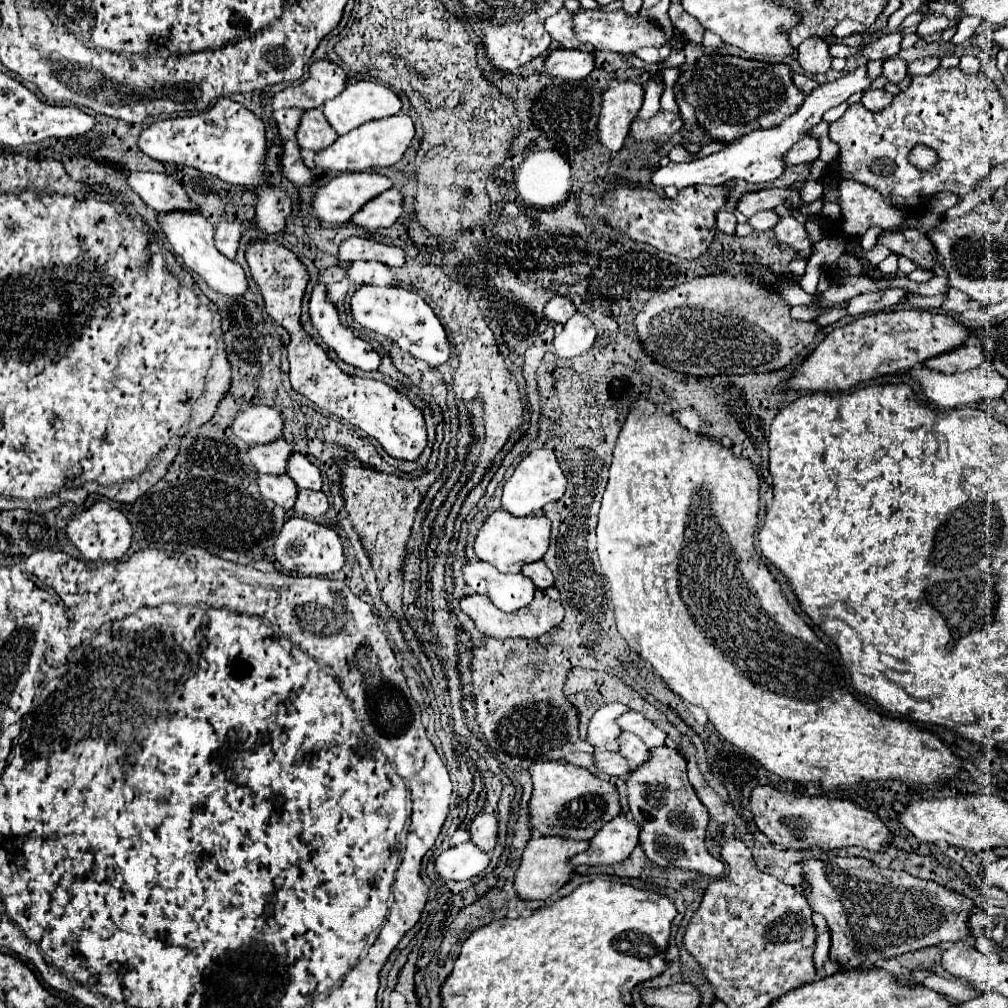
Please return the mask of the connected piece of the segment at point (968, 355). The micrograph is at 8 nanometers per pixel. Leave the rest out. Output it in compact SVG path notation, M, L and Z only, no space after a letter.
M958 345L946 353L934 355L926 359L922 365L936 371L968 371L986 363L986 355L982 355L982 345Z

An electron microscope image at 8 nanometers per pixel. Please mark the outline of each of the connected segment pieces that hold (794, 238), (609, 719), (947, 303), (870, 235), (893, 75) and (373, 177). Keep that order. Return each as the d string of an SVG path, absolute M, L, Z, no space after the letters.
M782 215L772 231L774 231L778 241L788 243L800 255L810 255L812 253L812 239L810 239L806 227L800 221L796 221L792 215Z
M610 703L606 707L600 707L588 723L588 743L592 743L596 749L618 751L616 737L620 733L620 727L616 725L616 717L624 711L628 711L628 707L622 703Z
M950 289L946 293L944 303L942 303L942 311L952 313L952 315L960 315L964 311L964 293L958 289Z
M876 226L868 229L862 236L861 246L865 251L871 251L877 244L877 237L883 231L882 228Z
M888 59L882 65L882 75L892 83L898 85L906 77L906 61L902 59Z
M362 171L362 173L340 173L330 179L322 179L316 193L312 193L312 209L316 211L316 217L320 221L332 223L332 225L344 225L350 221L350 217L374 195L386 191L392 187L392 181L376 171Z

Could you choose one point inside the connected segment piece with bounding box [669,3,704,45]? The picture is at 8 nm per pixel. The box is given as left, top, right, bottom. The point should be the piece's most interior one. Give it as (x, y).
(681, 20)

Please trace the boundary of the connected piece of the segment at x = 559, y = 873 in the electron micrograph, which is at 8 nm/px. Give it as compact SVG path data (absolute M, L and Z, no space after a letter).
M530 837L520 859L520 867L514 873L516 895L524 901L548 899L570 879L572 867L568 865L568 859L576 853L586 851L586 847L588 847L588 841L576 841L566 837Z

